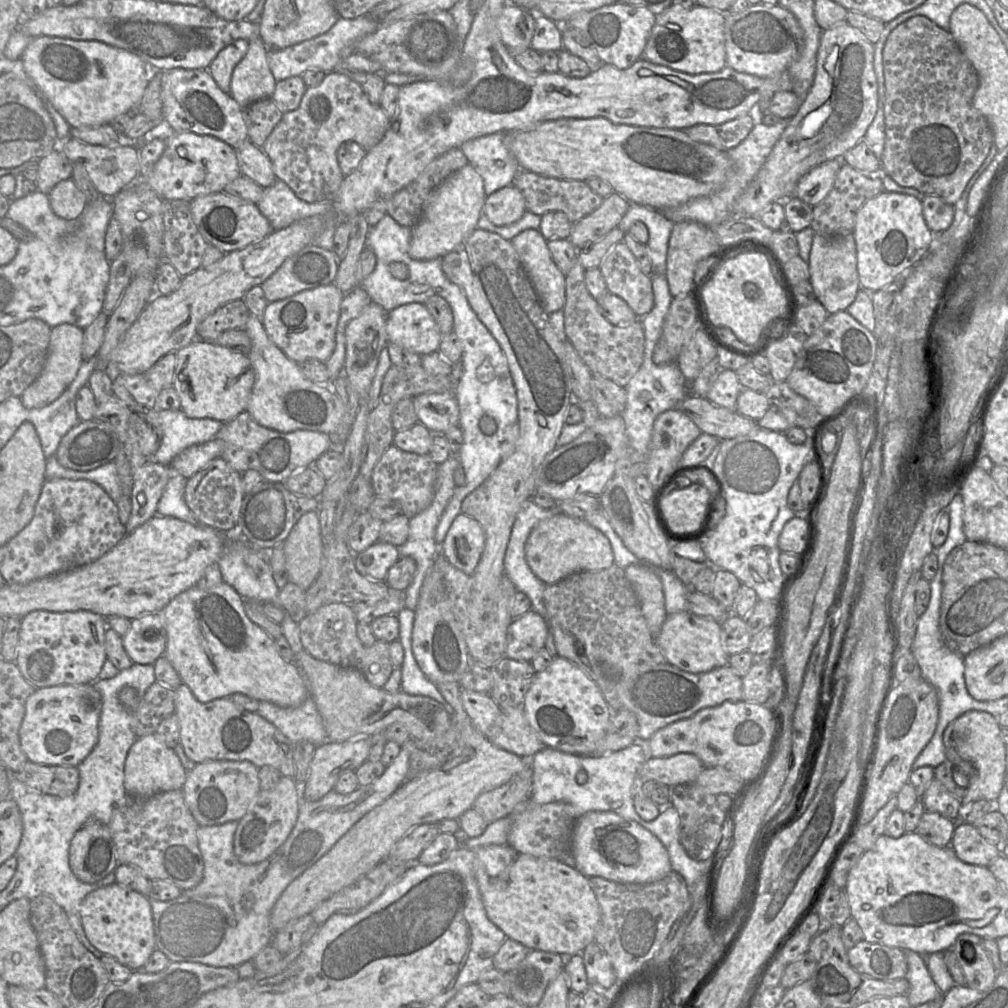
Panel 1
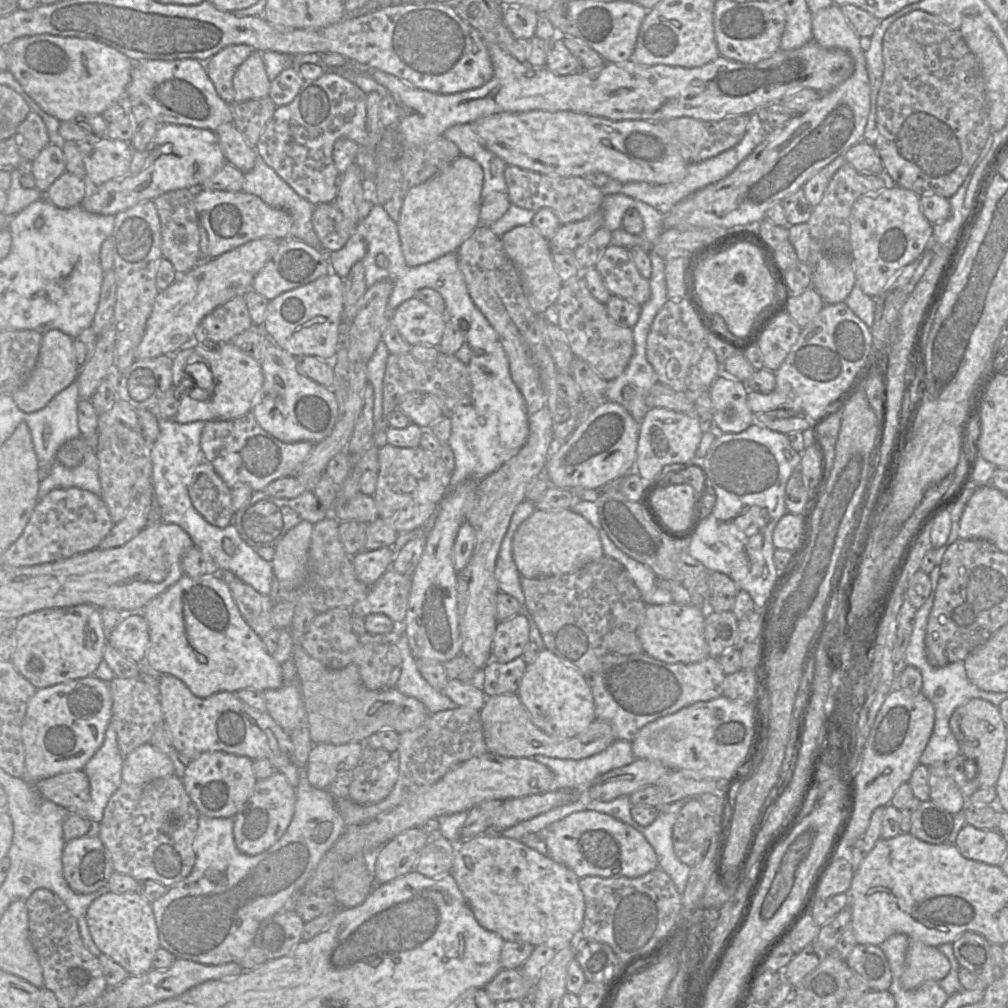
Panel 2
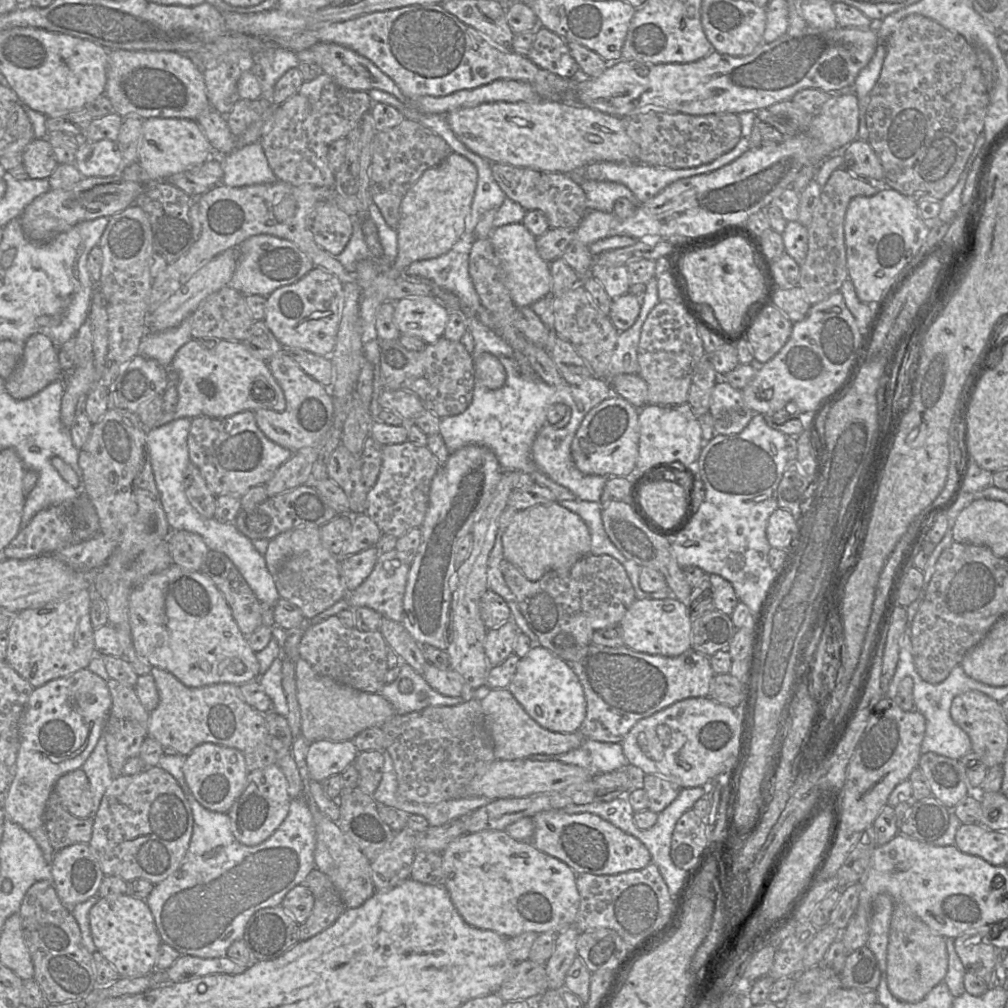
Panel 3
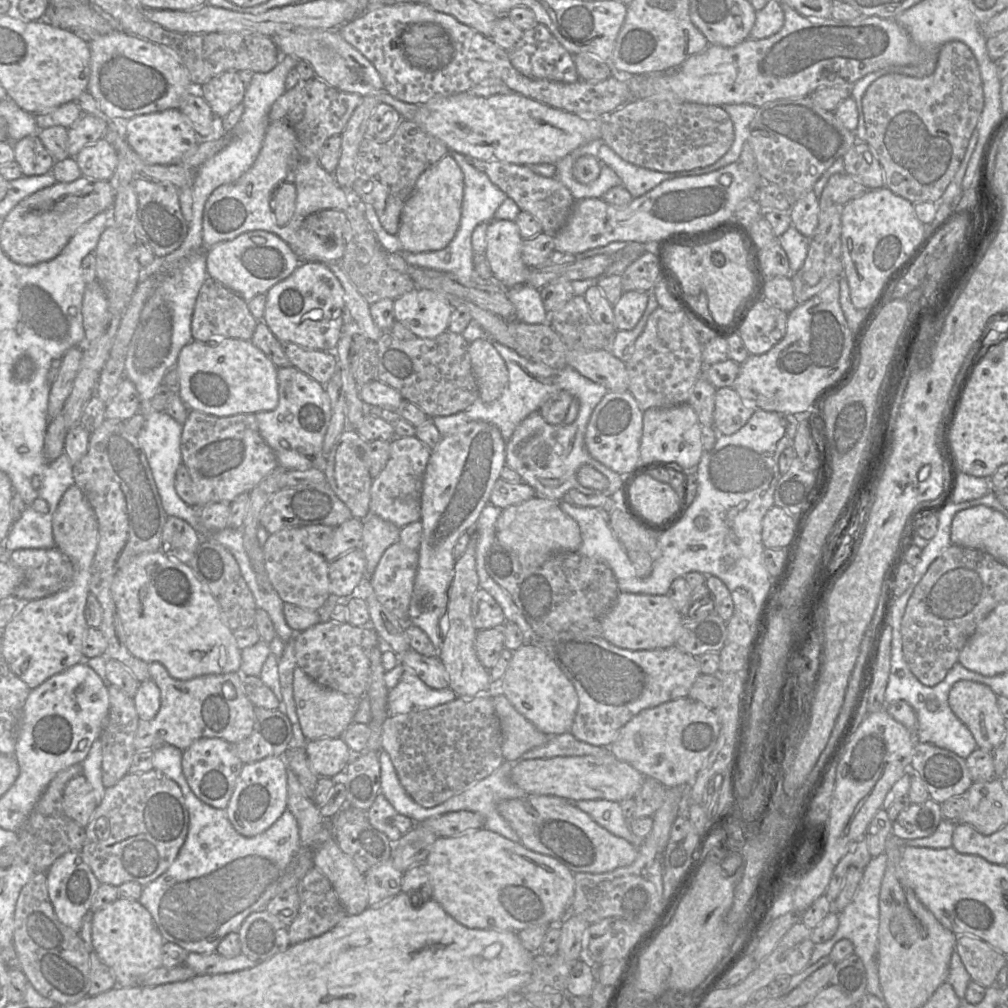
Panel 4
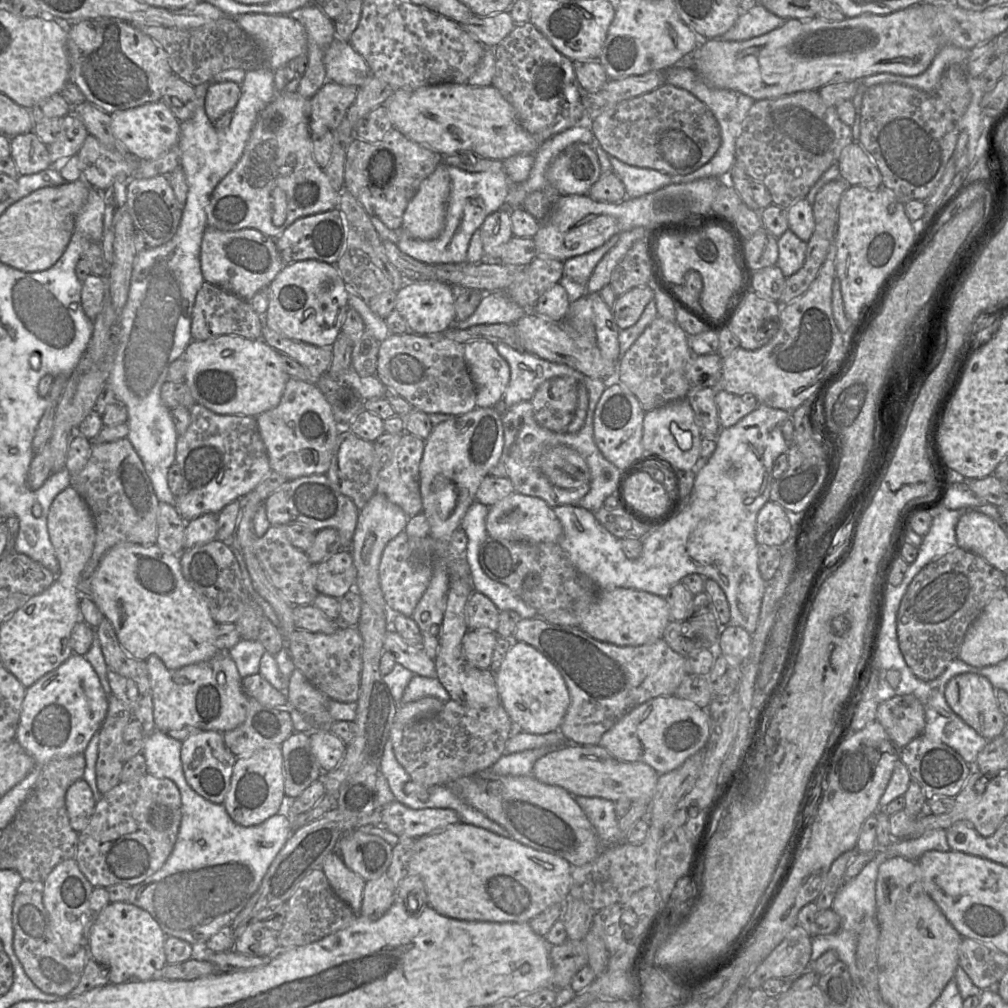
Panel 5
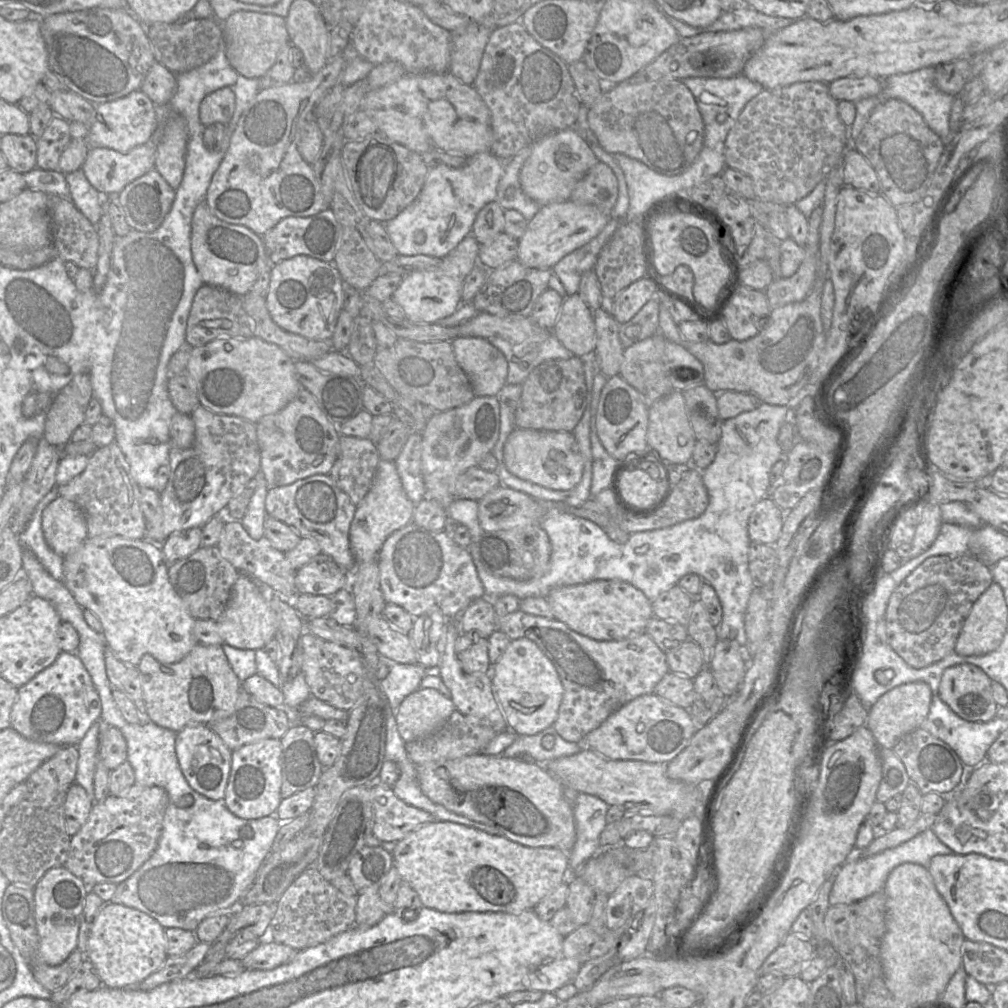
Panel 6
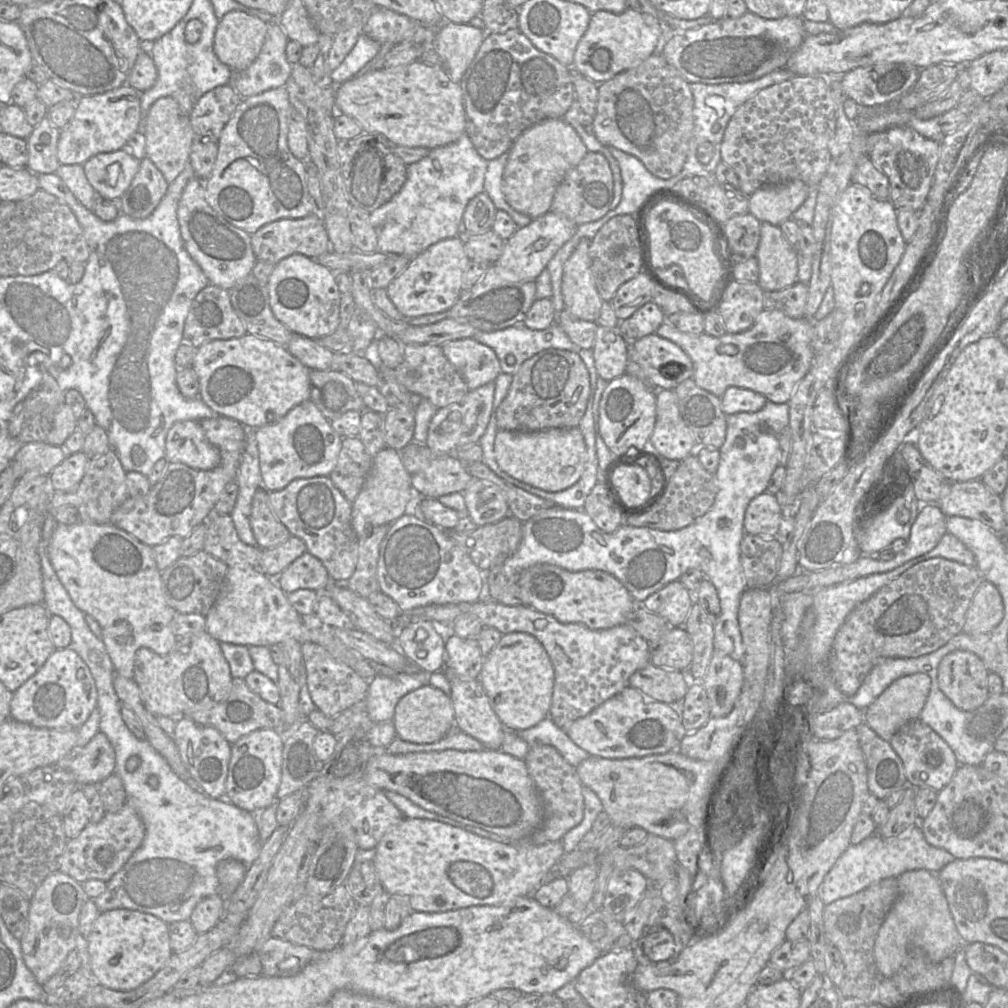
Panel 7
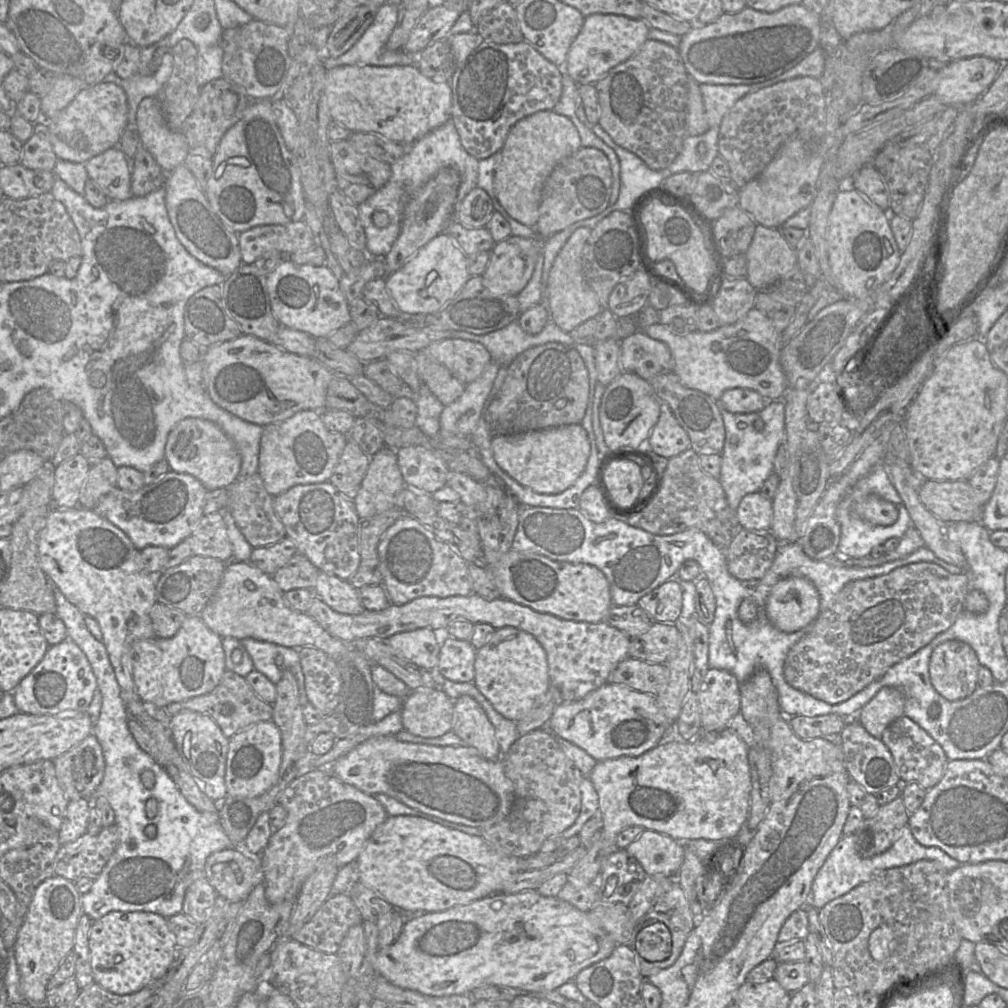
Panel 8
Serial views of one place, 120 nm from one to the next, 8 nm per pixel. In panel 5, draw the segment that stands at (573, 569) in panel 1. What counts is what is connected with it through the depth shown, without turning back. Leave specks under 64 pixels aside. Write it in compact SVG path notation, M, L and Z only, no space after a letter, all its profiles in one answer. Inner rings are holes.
M513 492L489 507L486 517L486 530L492 537L512 541L558 543L563 528L553 508L538 497Z

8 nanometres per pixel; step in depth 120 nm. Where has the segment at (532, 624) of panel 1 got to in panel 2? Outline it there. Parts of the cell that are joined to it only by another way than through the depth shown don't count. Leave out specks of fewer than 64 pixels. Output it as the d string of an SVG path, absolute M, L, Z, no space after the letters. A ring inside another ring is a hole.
M522 614L498 622L492 641L493 660L507 663L521 657L530 641L529 629L529 622Z

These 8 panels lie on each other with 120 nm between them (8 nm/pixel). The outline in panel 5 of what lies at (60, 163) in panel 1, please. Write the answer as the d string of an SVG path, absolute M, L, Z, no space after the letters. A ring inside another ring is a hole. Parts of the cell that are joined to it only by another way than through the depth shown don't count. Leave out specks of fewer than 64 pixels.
M29 132L9 138L10 155L19 175L36 174L52 166L48 146L35 133Z

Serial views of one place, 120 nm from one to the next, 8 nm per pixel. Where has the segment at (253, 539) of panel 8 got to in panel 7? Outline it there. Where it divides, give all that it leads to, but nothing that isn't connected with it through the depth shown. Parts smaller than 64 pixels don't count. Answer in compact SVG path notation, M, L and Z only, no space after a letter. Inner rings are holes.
M258 488L251 503L250 525L257 545L262 549L274 548L290 536L289 530L274 515L269 504L269 491Z

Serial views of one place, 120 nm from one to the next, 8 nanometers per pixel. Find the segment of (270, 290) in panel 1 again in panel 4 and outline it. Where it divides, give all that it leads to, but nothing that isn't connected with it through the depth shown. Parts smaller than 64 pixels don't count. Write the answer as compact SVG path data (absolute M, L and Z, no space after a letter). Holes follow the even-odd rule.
M264 230L246 232L233 240L219 242L206 252L208 276L246 301L258 294L266 294L275 284L289 277L301 263L289 243Z

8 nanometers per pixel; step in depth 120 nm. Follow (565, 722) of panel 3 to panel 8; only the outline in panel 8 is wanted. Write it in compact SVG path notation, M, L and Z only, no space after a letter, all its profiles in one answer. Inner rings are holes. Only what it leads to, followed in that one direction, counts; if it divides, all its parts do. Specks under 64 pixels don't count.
M511 626L496 629L486 643L476 650L473 683L498 713L517 722L532 710L550 685L545 651L528 632Z

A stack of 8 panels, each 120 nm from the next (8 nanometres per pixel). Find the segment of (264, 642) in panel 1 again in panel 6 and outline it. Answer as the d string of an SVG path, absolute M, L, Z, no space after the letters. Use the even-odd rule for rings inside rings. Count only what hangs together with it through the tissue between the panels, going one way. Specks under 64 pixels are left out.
M120 535L88 537L81 546L63 558L64 585L83 609L92 611L98 617L106 646L125 663L137 666L146 653L161 664L176 663L197 643L192 633L195 618L169 581L170 564L165 559L160 544Z

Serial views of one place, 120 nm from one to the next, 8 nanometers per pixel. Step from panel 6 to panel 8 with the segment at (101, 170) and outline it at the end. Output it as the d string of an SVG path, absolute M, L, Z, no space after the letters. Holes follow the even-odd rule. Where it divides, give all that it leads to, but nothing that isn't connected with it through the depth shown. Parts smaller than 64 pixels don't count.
M119 147L89 159L84 164L88 177L93 180L109 200L124 201L131 193L131 160Z

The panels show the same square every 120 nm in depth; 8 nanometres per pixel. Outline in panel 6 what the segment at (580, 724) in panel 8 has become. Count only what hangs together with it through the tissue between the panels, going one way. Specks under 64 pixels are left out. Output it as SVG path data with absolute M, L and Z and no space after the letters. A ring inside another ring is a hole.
M654 693L645 694L623 705L598 728L589 732L583 746L612 760L669 763L689 745L697 728L687 709Z

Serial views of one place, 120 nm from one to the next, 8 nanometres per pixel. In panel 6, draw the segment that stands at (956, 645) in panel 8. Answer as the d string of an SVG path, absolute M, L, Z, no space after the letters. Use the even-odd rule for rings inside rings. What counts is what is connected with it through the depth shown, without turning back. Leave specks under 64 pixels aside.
M958 664L944 670L939 697L963 720L988 722L998 709L991 687L992 680L981 668Z

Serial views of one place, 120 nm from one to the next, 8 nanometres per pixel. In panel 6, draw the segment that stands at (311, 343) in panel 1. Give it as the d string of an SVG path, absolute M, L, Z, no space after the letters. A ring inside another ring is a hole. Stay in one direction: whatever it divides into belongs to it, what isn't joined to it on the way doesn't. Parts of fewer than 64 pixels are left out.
M297 255L271 267L267 309L283 330L311 340L331 339L343 310L343 279L334 262Z

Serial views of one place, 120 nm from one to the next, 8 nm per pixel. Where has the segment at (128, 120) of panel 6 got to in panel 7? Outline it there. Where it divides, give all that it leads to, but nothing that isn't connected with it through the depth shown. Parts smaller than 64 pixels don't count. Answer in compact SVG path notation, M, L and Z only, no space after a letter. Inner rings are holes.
M124 84L105 93L78 97L72 120L60 129L57 156L64 162L84 164L104 152L126 148L130 137L142 128L141 96L143 92Z

